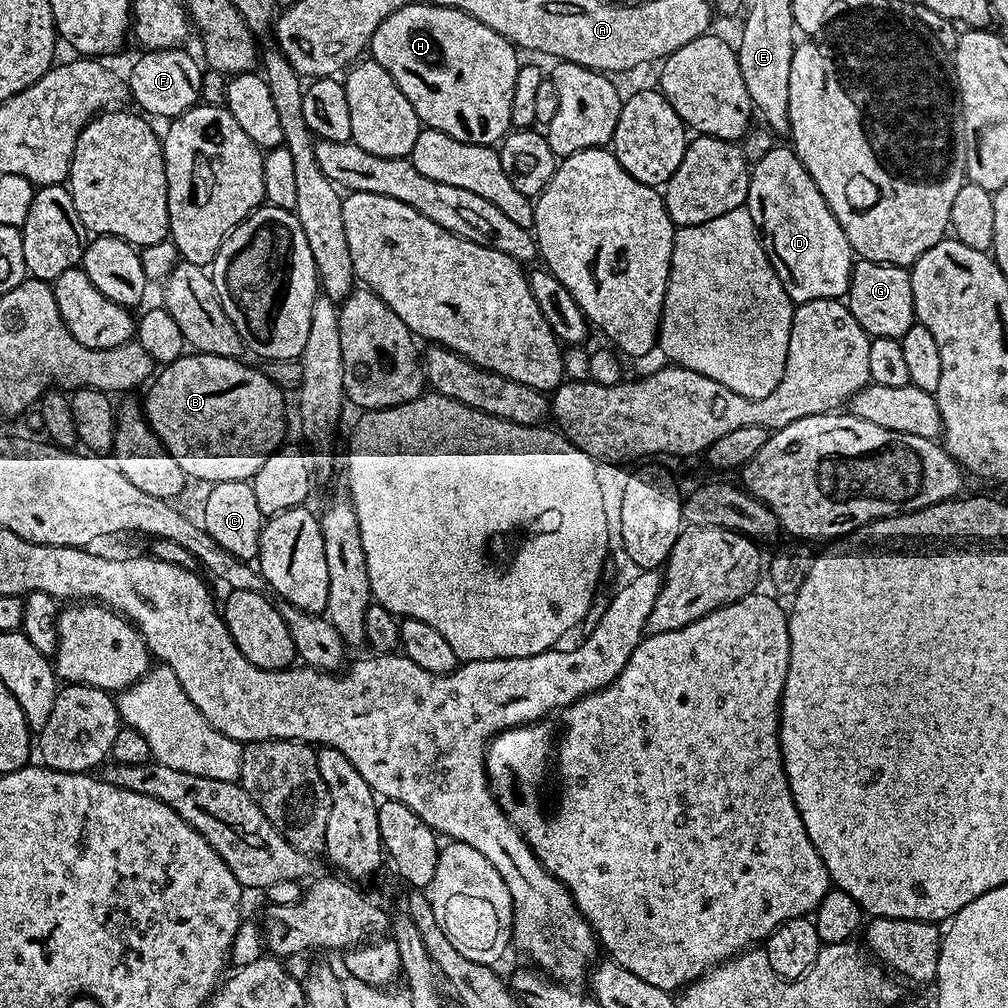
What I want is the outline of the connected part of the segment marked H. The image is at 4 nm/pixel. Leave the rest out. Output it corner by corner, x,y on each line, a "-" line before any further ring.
414,2
410,6
402,6
402,10
398,10
386,17
372,36
370,45
371,59
379,62
390,74
390,78
394,78
394,82
402,90
402,94
406,94
410,106
414,106
421,125
438,130
458,142
485,146
492,146
502,141
512,128
510,102
514,98
514,78
518,78
518,70
521,65
521,61
519,59
516,60
516,55
518,55
518,52
512,41
508,37
500,36
494,30
490,30
490,26
478,22
473,16
467,16
465,12
459,12
453,8
443,8
442,6
430,6
426,2

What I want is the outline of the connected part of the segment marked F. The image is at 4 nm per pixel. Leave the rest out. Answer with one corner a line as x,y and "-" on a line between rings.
183,47
163,48
157,52
145,51
140,54
144,56
138,57
133,62
132,69
129,70
128,76
126,75
126,88
130,96
136,99
137,106
135,105
135,107
141,113
147,114
149,117
168,116
167,118
175,118
196,107
200,100
200,73
202,68
201,65
196,65
196,60
190,53
184,51

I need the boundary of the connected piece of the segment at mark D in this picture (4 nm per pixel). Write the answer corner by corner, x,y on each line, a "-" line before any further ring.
775,146
760,162
751,165
746,207
750,218
758,221
764,252
768,255
774,274
778,274
778,282
782,282
782,290
786,290
793,305
811,300
839,300
847,297
854,263
852,247
838,218
834,218
826,198
822,198
814,178
810,178
791,147

